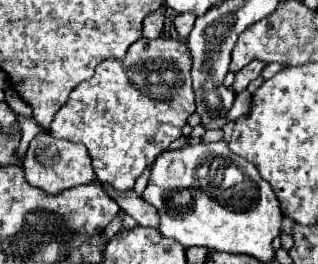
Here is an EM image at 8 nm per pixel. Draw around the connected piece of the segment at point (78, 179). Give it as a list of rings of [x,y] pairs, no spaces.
[[[40,132],[38,136],[34,136],[34,140],[30,142],[30,148],[22,160],[22,168],[24,174],[28,178],[28,182],[48,194],[58,194],[66,188],[74,188],[80,184],[88,184],[94,182],[94,170],[90,164],[90,156],[86,146],[74,144],[74,142],[64,142],[58,138],[52,138],[48,132]]]

